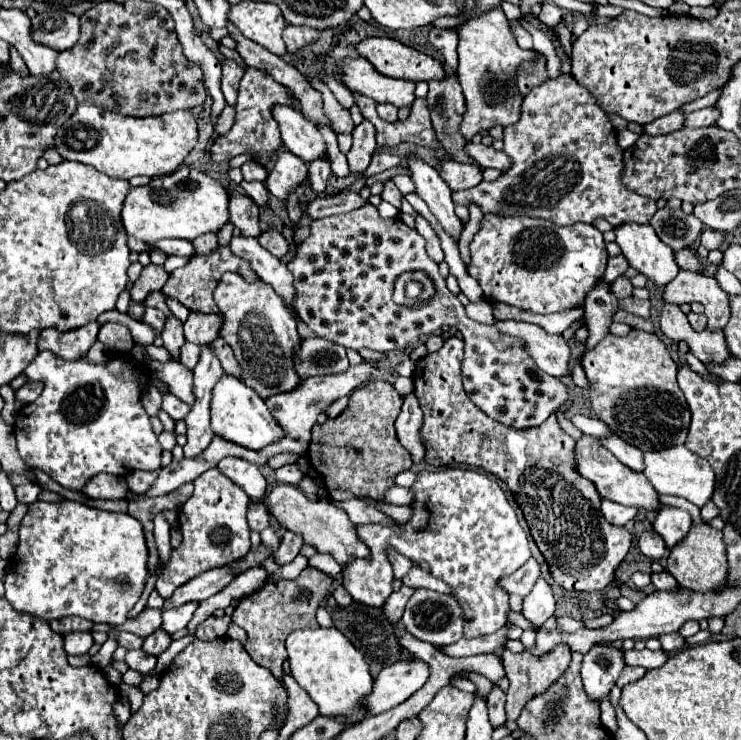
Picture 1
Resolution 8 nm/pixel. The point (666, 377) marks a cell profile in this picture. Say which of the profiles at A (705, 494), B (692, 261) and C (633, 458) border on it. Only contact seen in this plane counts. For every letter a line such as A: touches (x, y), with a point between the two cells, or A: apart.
A: touches (664, 448)
B: apart
C: touches (627, 443)

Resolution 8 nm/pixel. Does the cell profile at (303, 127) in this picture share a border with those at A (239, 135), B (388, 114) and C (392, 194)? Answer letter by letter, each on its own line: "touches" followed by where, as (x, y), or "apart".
A: touches (276, 120)
B: apart
C: apart

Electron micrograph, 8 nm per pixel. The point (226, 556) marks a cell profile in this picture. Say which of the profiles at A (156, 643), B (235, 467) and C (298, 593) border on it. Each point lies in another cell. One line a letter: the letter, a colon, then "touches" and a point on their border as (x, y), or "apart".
A: apart
B: touches (234, 483)
C: apart

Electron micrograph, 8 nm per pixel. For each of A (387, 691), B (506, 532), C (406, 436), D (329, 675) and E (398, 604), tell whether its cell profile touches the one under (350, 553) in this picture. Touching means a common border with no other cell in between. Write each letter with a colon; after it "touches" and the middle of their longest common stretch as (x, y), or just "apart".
A: apart
B: touches (365, 544)
C: apart
D: apart
E: apart

